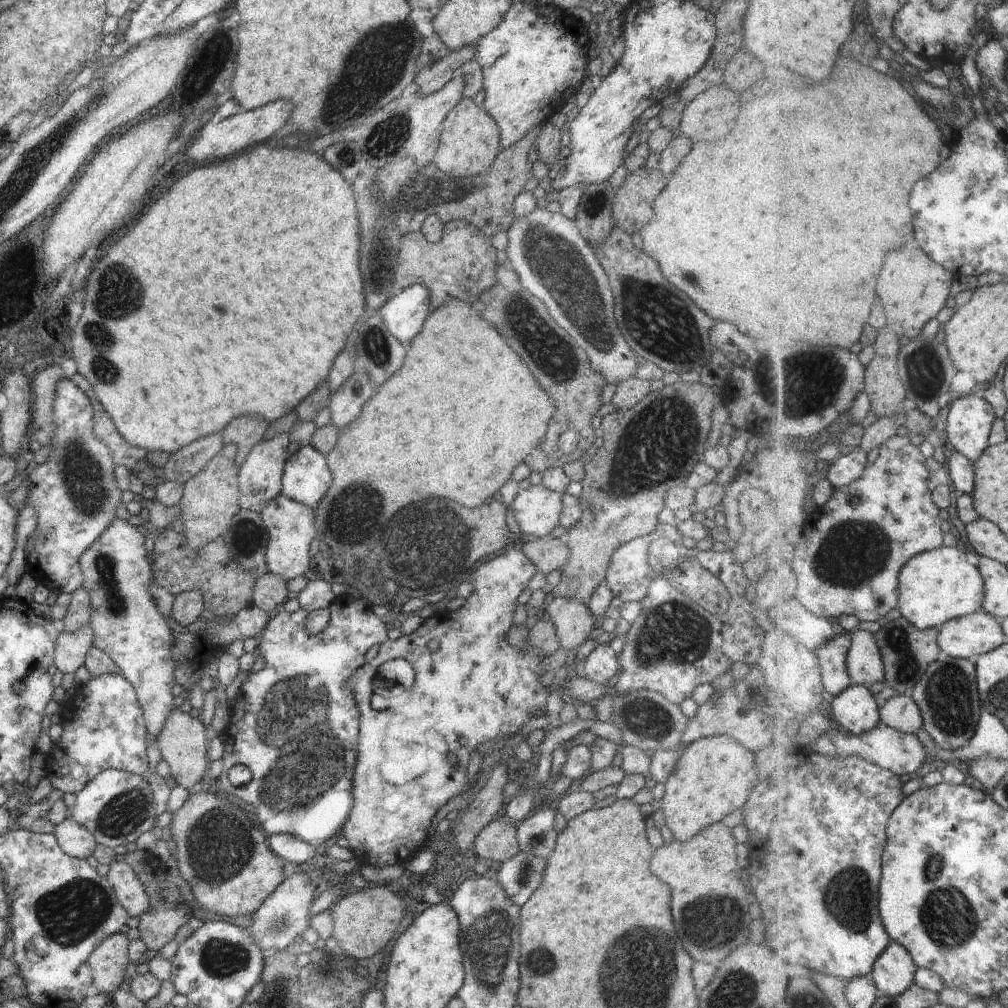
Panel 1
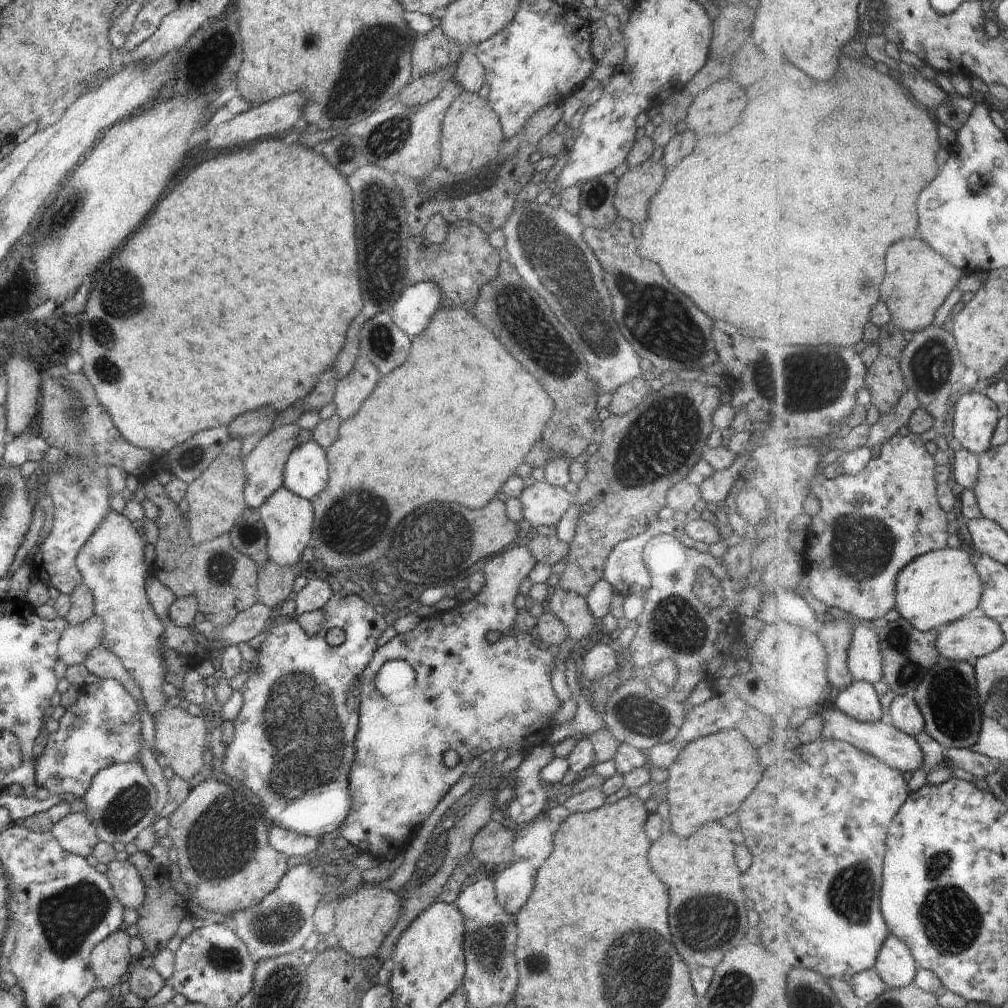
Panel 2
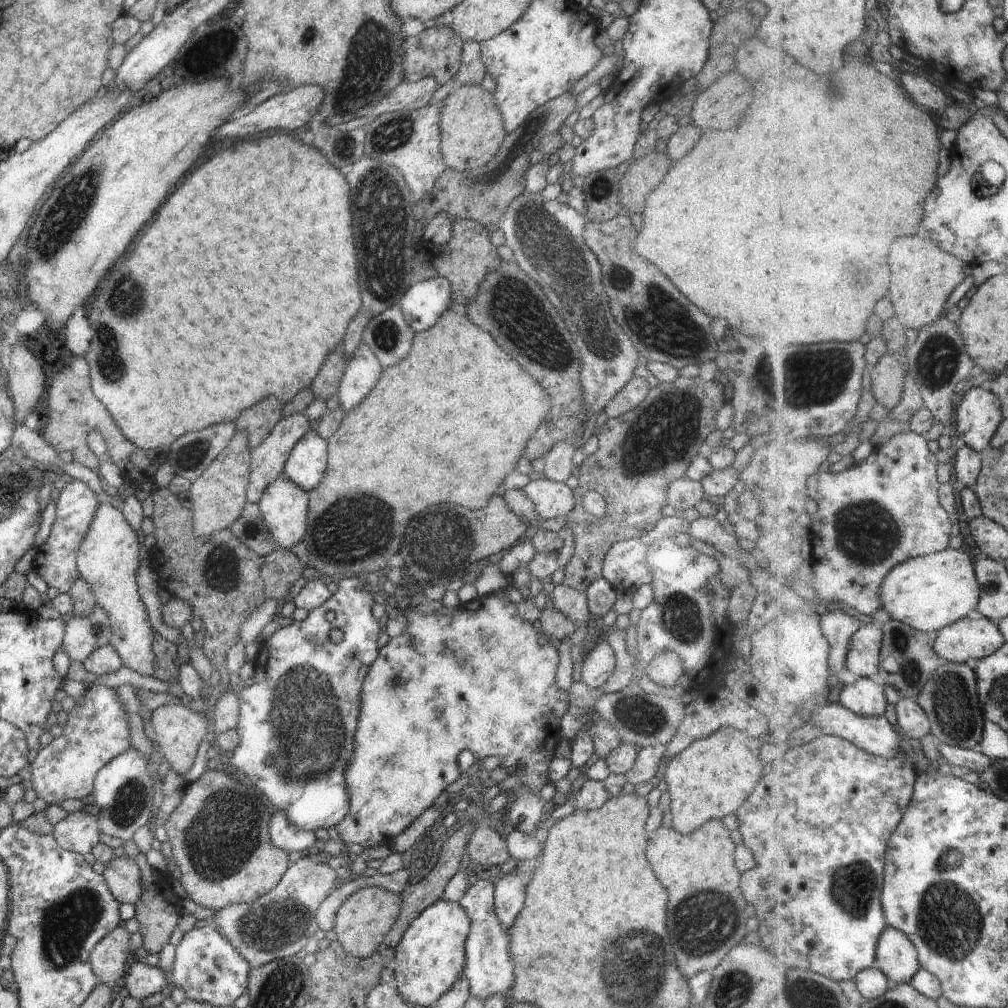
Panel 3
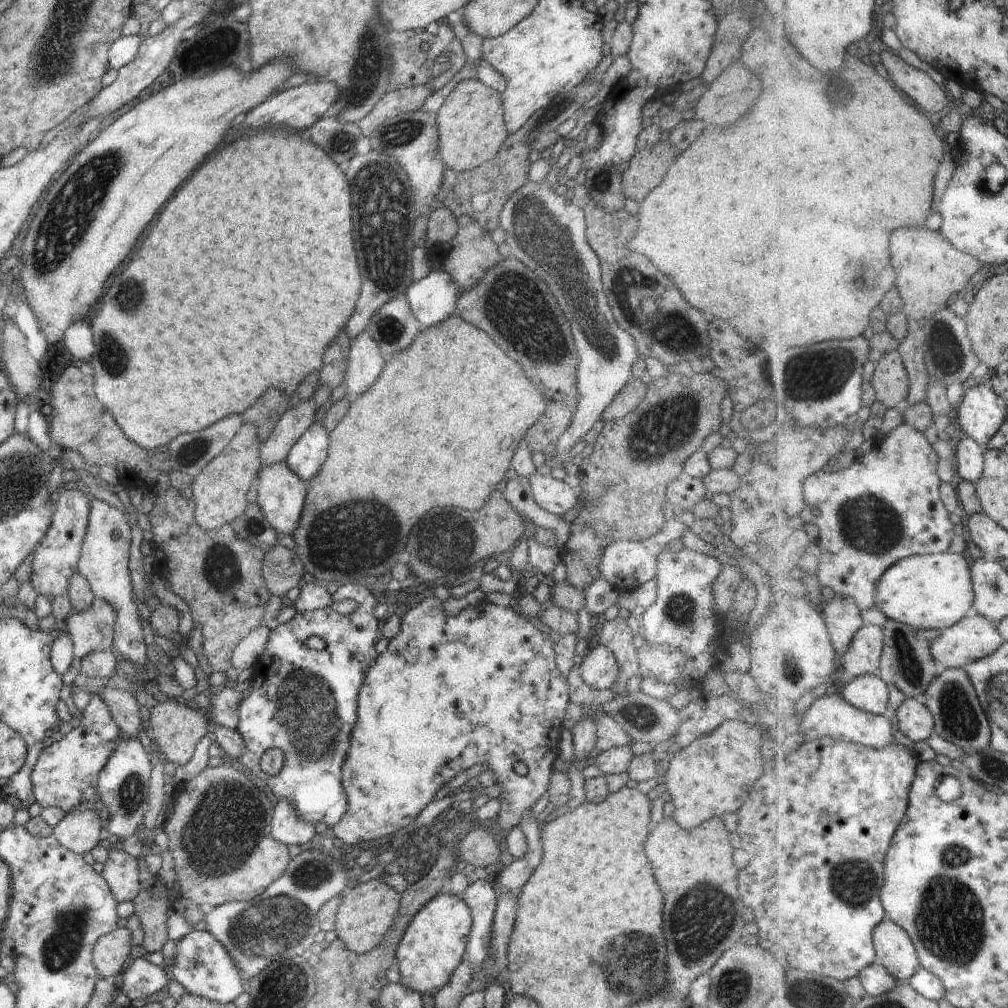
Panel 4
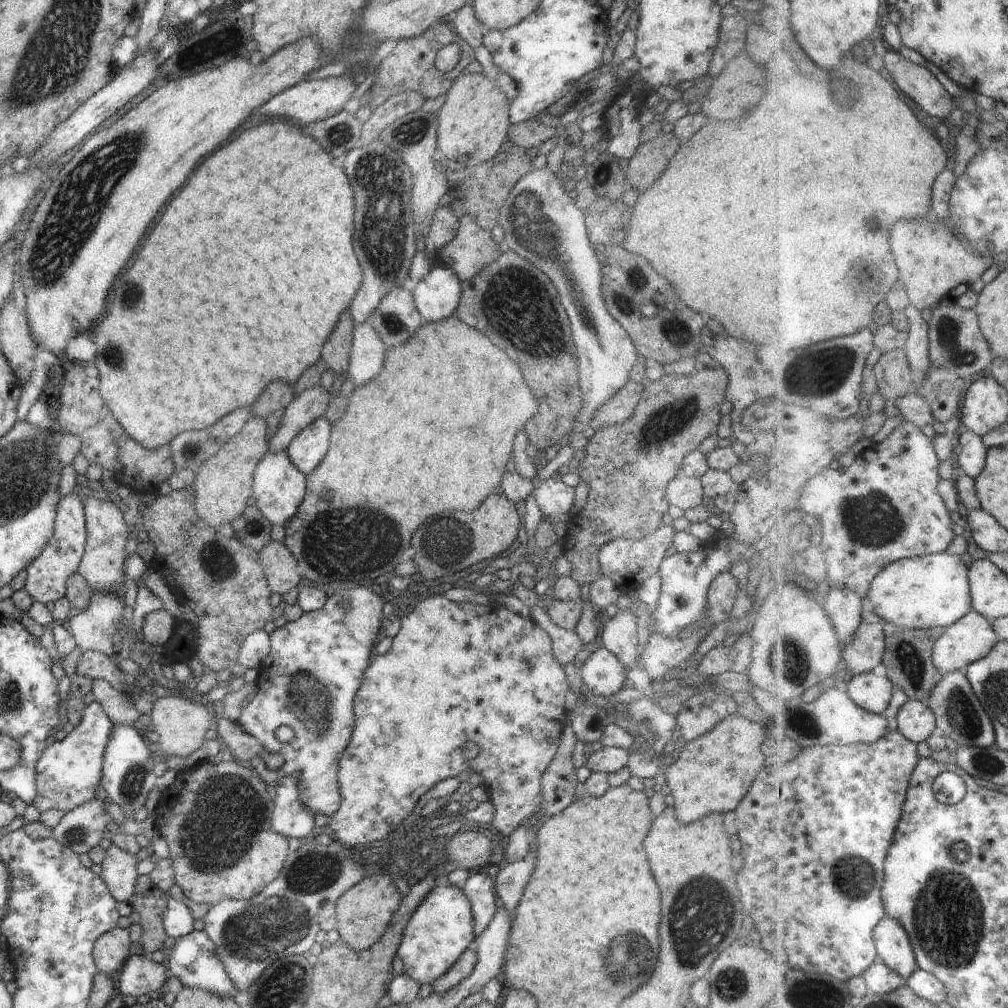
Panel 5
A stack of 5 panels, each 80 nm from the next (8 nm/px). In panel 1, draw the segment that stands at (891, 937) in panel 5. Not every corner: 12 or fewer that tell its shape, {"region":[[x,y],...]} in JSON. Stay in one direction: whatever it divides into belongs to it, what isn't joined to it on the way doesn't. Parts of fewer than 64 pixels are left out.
{"region":[[893,941],[876,962],[881,994],[900,997],[917,984],[919,966]]}

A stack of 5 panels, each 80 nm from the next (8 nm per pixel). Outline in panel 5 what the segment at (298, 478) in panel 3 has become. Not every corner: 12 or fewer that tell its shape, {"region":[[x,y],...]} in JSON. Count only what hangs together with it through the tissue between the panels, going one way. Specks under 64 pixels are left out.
{"region":[[331,425],[306,426],[285,450],[308,476],[326,457]]}

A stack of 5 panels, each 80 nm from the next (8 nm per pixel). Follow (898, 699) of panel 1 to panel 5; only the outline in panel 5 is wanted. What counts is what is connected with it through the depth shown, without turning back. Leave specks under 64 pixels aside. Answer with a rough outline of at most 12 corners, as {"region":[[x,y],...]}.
{"region":[[910,699],[899,712],[899,729],[911,742],[939,733],[935,711]]}

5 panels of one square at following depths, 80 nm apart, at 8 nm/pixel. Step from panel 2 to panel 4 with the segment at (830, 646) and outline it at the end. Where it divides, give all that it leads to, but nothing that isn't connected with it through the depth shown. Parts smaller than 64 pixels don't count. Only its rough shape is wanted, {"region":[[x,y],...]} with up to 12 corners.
{"region":[[857,600],[821,605],[841,661],[865,626]]}

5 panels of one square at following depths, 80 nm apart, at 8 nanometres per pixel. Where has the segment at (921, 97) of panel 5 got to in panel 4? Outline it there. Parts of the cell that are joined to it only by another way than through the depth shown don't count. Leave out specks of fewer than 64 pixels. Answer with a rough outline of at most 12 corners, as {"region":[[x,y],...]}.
{"region":[[889,48],[884,64],[896,84],[924,110],[941,116],[950,95],[928,72]]}

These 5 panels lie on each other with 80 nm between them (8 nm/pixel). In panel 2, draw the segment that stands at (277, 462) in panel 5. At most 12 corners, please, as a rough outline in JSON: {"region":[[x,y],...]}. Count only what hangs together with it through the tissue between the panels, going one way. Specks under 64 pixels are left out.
{"region":[[282,486],[260,508],[268,560],[299,566],[314,510]]}

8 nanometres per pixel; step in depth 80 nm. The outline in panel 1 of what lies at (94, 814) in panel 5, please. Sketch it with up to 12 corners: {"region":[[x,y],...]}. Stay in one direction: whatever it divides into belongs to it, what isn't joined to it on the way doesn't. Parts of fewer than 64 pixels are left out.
{"region":[[70,817],[55,826],[60,849],[86,860],[98,846]]}

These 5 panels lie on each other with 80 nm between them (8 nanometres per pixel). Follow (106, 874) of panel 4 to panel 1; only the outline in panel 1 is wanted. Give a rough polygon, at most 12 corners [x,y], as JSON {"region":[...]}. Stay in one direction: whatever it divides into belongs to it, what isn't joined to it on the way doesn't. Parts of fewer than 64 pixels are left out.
{"region":[[115,861],[106,878],[130,918],[148,910],[147,892],[128,864]]}

